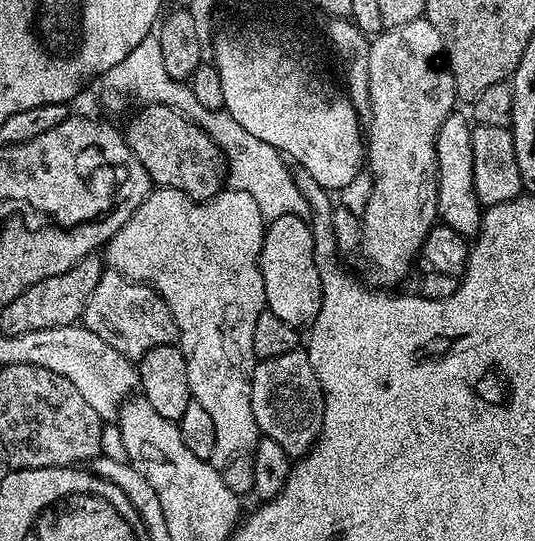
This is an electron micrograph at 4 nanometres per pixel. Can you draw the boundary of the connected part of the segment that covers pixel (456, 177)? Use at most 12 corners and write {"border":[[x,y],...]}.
{"border":[[453,111],[438,127],[436,212],[479,234],[473,122]]}

